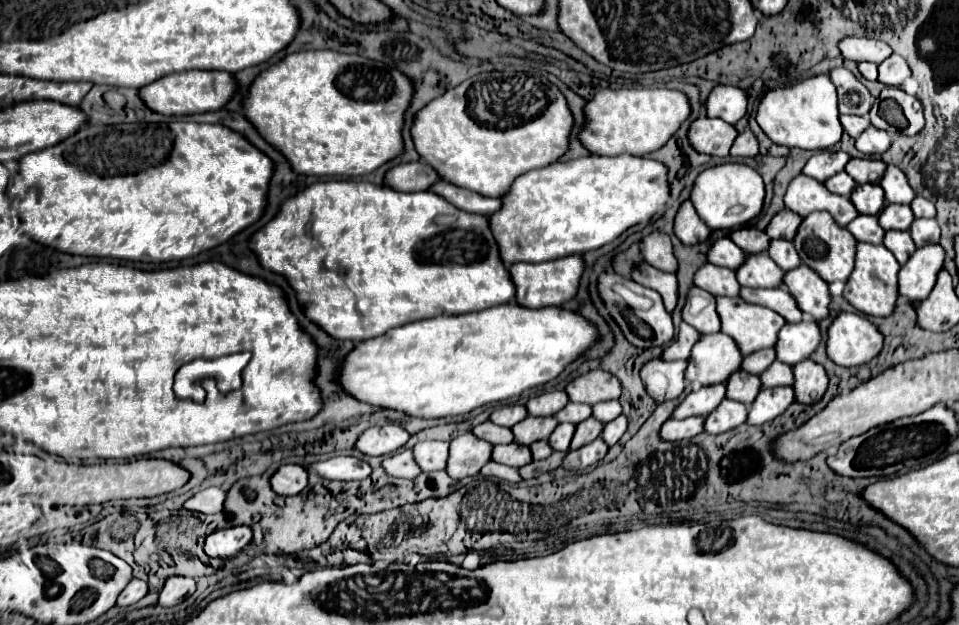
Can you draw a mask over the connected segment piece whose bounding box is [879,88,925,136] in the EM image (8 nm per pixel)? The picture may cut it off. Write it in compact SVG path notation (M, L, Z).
M885 88L879 98L893 98L893 100L897 100L901 104L905 118L909 120L909 126L907 126L907 130L903 130L903 134L913 136L913 134L917 134L923 128L923 124L925 124L923 106L921 106L921 102L915 96L905 94L901 88Z

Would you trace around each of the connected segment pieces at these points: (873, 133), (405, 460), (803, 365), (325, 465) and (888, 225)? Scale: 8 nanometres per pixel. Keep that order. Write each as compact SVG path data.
M869 126L869 128L857 138L855 146L857 146L857 150L861 150L861 152L865 152L865 154L871 154L871 156L873 156L873 154L883 154L885 150L889 150L891 138L889 138L889 134L887 134L885 130L877 130L877 128Z
M401 450L389 458L383 460L383 468L397 478L417 478L421 474L421 468L417 462L413 462L413 452L411 450Z
M803 360L793 368L793 372L795 372L793 390L795 390L797 402L801 404L819 402L829 384L829 376L825 368L813 360Z
M333 456L305 468L317 472L327 480L365 480L373 472L373 468L365 460L359 460L355 456Z
M887 204L879 214L879 224L883 230L909 230L913 222L913 212L909 204Z

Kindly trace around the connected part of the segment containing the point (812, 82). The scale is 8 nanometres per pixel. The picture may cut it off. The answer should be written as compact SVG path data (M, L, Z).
M821 74L789 88L769 90L759 104L757 124L775 144L787 148L791 148L789 144L819 144L819 148L813 146L803 150L825 150L835 146L843 136L843 126L839 122L837 92L831 78Z

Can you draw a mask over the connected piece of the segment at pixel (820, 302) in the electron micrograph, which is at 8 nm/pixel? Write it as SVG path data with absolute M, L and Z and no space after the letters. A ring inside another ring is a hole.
M801 264L799 268L789 270L783 282L805 314L811 314L815 320L825 320L829 316L829 286L817 276L815 270L809 270L809 266Z

